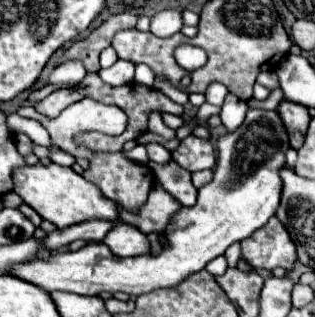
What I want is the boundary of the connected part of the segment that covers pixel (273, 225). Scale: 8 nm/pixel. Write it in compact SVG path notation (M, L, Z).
M272 217L264 227L252 233L252 237L244 239L240 247L242 259L246 259L252 269L270 271L274 267L282 267L286 271L292 271L298 259L296 247L278 217Z

